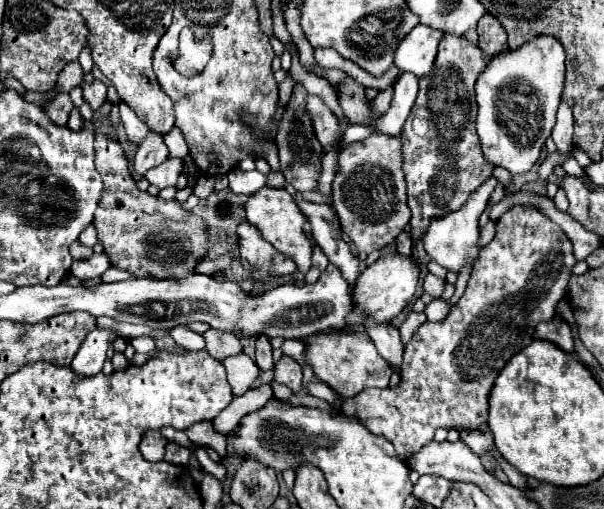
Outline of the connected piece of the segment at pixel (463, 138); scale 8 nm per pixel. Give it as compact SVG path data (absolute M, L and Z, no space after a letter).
M447 34L431 74L419 80L417 100L401 132L407 204L413 212L409 222L413 240L421 240L431 218L459 210L467 196L493 174L495 166L485 160L475 130L475 80L485 64L487 58L483 60L483 52L477 46L469 44L463 36Z

